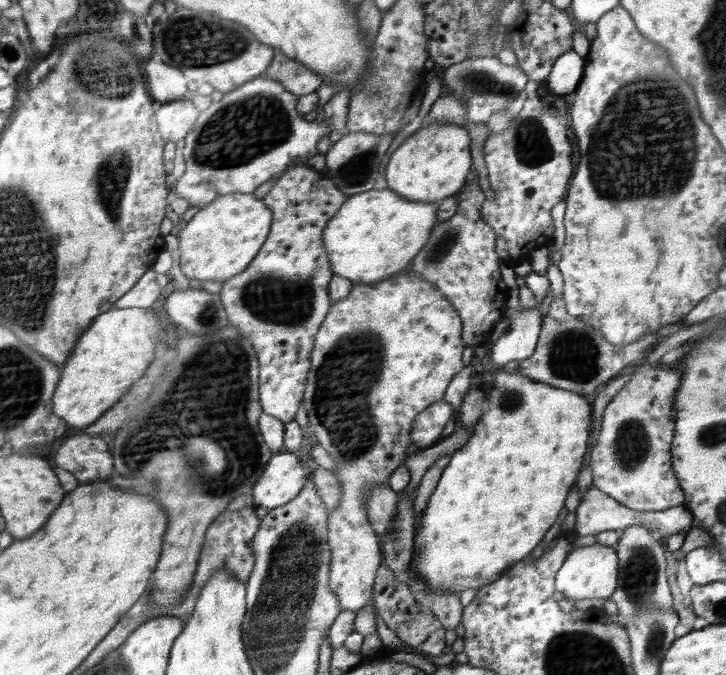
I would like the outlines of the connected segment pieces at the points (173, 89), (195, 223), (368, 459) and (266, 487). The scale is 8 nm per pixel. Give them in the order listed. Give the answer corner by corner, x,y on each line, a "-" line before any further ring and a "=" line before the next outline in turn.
150,60
146,64
146,76
150,76
150,92
158,104
188,97
187,79
180,70
166,66
164,62
=
253,193
221,196
202,208
177,231
180,270
189,280
214,280
220,284
244,272
258,255
270,232
272,210
=
408,274
406,276
396,276
396,278
385,279
378,283
367,283
353,285
348,296
340,298
337,304
332,304
332,310
326,319
321,324
320,330
316,336
316,346
313,348
313,370
309,375
309,383
306,384
305,403
308,415
308,426
312,428
316,439
320,446
334,458
336,463
336,478
342,485
342,498
340,498
340,506
329,512
329,545
332,552
332,574
329,575
329,587
338,595
338,600
341,603
341,610
352,610
354,614
358,614
364,606
372,603
373,588
377,580
377,572
380,568
380,546
378,546
378,538
374,534
368,513
366,509
366,498
370,492
370,487
374,483
386,483
390,480
390,474
394,469
400,467
406,461
408,454
406,450
412,444
414,422
417,416
426,407
432,406
440,400
443,400
444,393
450,385
454,375
459,374
464,370
464,362
462,362
462,352
464,352
464,324
456,309
453,308
452,302
448,297
442,294
441,290
428,281
421,280
417,275
=
281,450
273,454
265,474
253,487
254,506
273,509
298,496
306,483
308,470
304,468
297,452

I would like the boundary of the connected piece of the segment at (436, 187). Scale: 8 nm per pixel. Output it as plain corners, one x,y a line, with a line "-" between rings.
430,124
410,134
392,153
382,186
398,190
398,196
414,202
443,201
456,194
470,174
470,138
460,124

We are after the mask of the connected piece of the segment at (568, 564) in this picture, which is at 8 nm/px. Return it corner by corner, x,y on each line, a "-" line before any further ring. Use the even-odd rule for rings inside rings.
594,543
580,546
568,556
557,572
557,589
569,600
583,598
610,598
620,586
617,550
611,546

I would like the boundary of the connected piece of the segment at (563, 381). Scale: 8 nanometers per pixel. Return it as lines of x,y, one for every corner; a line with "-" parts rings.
553,298
551,306
549,307
546,317
543,318
541,331
537,340
534,354
526,360
518,362
518,374
524,375
534,381
541,381
542,383
552,385
556,388
563,388
579,395
592,394
596,392
596,388
604,383
609,383
611,378
617,377
622,368
626,368
628,364
638,364
653,351
653,347
658,344
662,337
657,336
656,333
642,336
640,340
634,340
633,343
626,344
620,348
615,348
608,343
602,336
600,330
582,322
577,317
567,314
563,298

